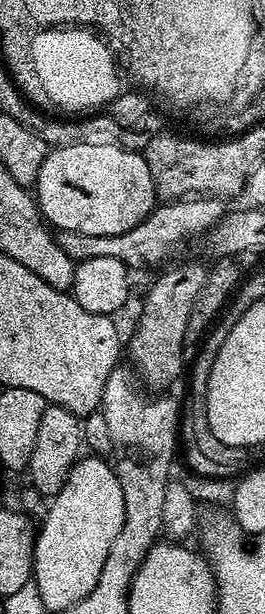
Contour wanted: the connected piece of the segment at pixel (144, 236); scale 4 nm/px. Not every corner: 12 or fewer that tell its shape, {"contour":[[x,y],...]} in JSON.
{"contour":[[217,196],[162,202],[124,234],[57,233],[75,262],[165,265],[224,215]]}

